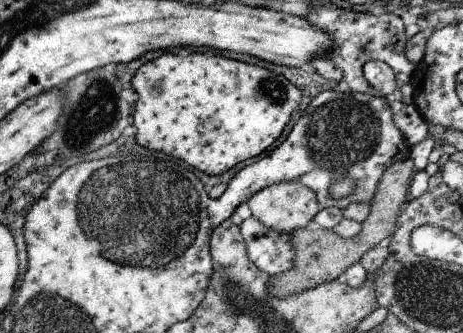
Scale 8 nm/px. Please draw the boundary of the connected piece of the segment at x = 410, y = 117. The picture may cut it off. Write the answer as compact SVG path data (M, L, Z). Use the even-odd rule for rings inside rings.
M390 102L388 106L392 108L394 124L408 138L408 146L416 146L428 136L428 122L422 118L422 114L418 114L414 106L406 106L400 102Z

